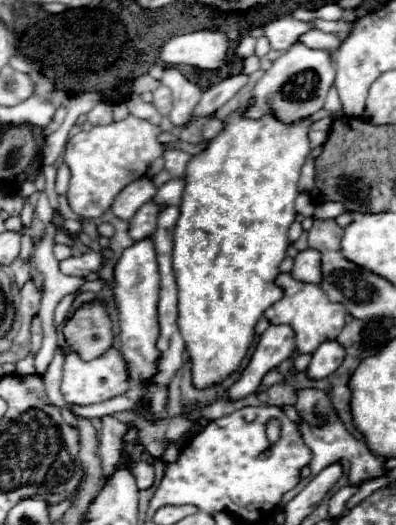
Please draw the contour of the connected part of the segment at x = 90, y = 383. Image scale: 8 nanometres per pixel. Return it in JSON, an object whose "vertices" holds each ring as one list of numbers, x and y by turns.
{"vertices":[[110,347,104,355,84,361,80,359,78,353,68,351,66,361,64,361,64,371,62,371,62,395,64,401,70,405,92,405,100,403,112,397,118,397,130,389,128,381,128,367,124,365,124,359,120,357,120,351,116,347]]}

